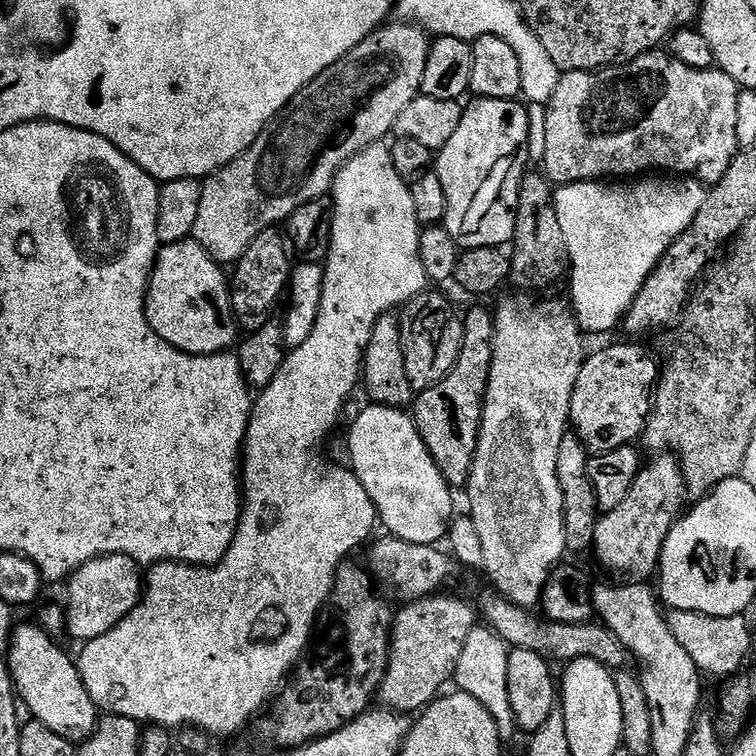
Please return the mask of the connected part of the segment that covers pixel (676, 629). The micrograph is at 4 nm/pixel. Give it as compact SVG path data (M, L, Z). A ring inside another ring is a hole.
M672 610L666 619L674 638L678 640L682 650L694 658L701 673L719 678L731 678L741 671L740 668L748 660L752 652L752 628L739 616L707 616L701 612L687 612L686 610Z

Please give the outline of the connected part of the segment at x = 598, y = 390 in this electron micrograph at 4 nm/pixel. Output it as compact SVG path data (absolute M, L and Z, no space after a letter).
M628 342L632 344L612 344L609 348L604 348L601 352L596 352L585 359L582 370L578 374L578 382L574 386L574 394L570 398L570 414L568 415L570 421L571 431L579 438L582 443L584 443L585 448L588 449L589 453L595 454L598 452L609 452L610 450L618 450L619 448L627 448L629 446L635 445L637 441L643 437L644 427L648 421L648 414L652 410L652 402L654 399L654 392L658 383L658 364L652 361L652 356L644 348L639 348L639 343Z

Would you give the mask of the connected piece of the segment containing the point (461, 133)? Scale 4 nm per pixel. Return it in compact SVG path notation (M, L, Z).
M479 98L471 101L472 105L467 105L462 114L462 122L458 122L458 130L454 130L450 142L446 142L446 146L439 149L438 155L434 160L434 170L438 174L438 178L442 178L442 186L446 190L446 214L444 215L442 224L448 229L450 238L460 250L469 248L498 248L507 245L511 241L514 230L516 229L516 207L518 206L518 194L520 193L520 182L526 175L526 168L516 161L516 155L524 148L524 143L528 140L528 112L519 99L515 100L482 100Z

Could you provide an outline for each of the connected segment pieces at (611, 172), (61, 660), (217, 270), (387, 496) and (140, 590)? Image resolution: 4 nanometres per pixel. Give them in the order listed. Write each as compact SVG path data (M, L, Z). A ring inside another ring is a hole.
M657 50L647 52L644 56L634 58L629 64L618 64L615 68L601 68L599 72L566 72L558 82L558 90L554 90L554 98L546 105L548 112L544 116L544 168L543 175L547 176L553 185L583 184L585 180L597 182L609 178L640 178L645 174L675 174L680 178L691 178L700 181L705 186L717 184L730 170L732 159L738 155L738 98L742 89L730 78L730 74L721 72L713 66L708 69L694 69L684 65L672 55Z
M17 623L12 629L11 640L6 649L6 659L8 661L8 670L12 673L12 683L14 691L18 697L19 703L29 708L31 719L42 722L54 730L62 738L73 742L83 742L91 738L92 733L96 731L98 723L98 709L96 704L90 698L86 686L80 677L80 669L77 661L72 660L55 644L53 637L45 632L43 628L32 624Z
M195 238L165 244L156 253L144 309L154 334L191 356L213 356L237 343L238 317L232 310L229 277Z
M374 403L367 407L357 414L348 432L352 472L370 494L379 523L383 527L385 524L391 535L411 544L439 545L454 519L453 489L438 470L430 450L426 450L415 419L407 411Z
M106 555L83 564L69 577L68 586L68 604L64 606L67 635L87 642L116 628L137 607L144 593L144 576L128 555Z

